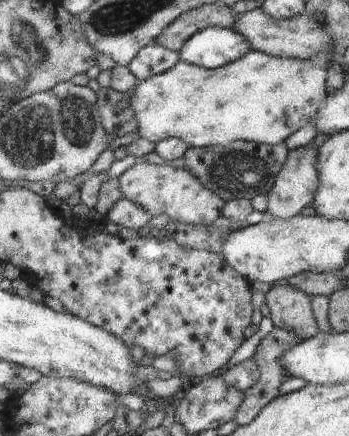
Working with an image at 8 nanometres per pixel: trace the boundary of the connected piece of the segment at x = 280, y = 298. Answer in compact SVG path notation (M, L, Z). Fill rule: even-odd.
M286 283L270 286L265 294L265 304L273 327L292 331L301 340L318 334L310 298L298 289Z

